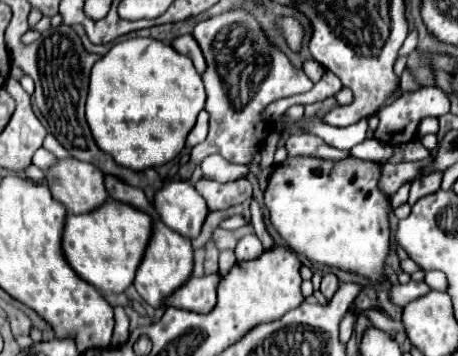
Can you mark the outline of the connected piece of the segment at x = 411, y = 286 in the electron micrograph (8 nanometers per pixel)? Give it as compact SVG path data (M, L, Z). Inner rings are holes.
M409 282L409 284L397 284L389 288L389 302L395 306L405 306L407 302L423 296L429 292L429 286L425 282Z

